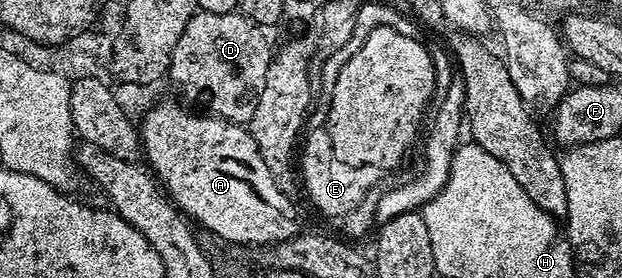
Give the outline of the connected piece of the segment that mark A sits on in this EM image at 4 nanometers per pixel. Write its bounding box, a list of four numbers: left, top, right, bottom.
[140,102,299,247]

